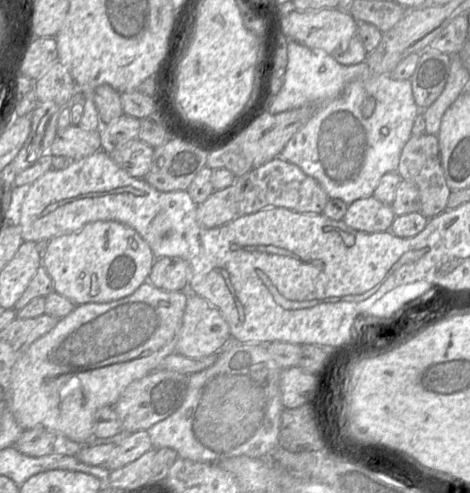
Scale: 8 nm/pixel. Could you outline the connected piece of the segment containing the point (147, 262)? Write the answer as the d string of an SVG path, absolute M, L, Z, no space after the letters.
M117 221L90 222L75 233L54 237L42 256L54 291L75 305L106 303L131 295L148 281L154 261L155 256L141 235Z

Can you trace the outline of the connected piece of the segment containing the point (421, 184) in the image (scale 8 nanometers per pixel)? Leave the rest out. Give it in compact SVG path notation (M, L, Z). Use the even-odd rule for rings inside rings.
M425 133L421 136L411 136L401 151L397 173L402 180L408 181L417 187L420 194L419 212L425 217L430 219L447 210L451 190L446 183L440 162L437 135Z

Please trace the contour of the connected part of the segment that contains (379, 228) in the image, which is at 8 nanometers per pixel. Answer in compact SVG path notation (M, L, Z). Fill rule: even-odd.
M371 196L350 204L342 221L356 231L375 233L389 231L395 217L391 206Z

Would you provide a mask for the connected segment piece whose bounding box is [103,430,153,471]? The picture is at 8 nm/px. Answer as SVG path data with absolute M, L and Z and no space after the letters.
M147 430L134 432L113 450L110 458L103 466L109 471L114 471L137 460L152 448Z

